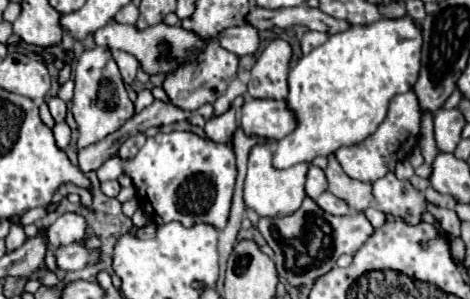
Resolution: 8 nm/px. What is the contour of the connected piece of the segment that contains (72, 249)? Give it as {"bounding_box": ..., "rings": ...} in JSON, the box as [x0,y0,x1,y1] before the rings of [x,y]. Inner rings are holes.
{"bounding_box":[54,243,100,271],"rings":[[[72,243],[68,247],[54,249],[54,255],[64,271],[78,271],[90,263],[100,263],[100,249],[86,249],[84,243]]]}

